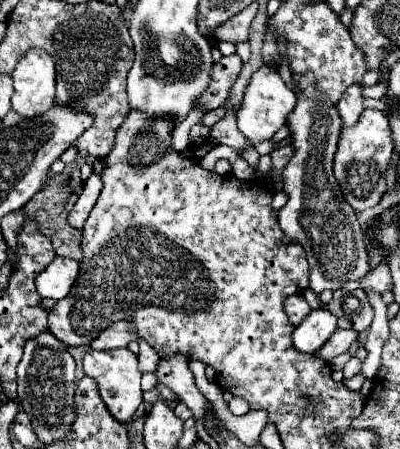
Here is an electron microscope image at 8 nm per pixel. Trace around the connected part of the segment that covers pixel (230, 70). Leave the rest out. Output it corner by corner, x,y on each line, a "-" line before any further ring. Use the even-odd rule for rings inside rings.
237,55
223,57
219,63
211,67
211,83
207,87
207,95
199,95
195,101
195,107
201,107
203,111
213,111
221,107
231,91
231,85
235,83
237,75
241,73
241,59

